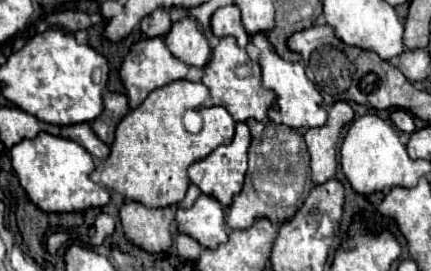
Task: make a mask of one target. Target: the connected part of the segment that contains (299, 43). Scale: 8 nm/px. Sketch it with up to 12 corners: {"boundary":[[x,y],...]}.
{"boundary":[[314,25],[288,39],[288,47],[310,57],[322,45],[336,43],[330,25]]}

